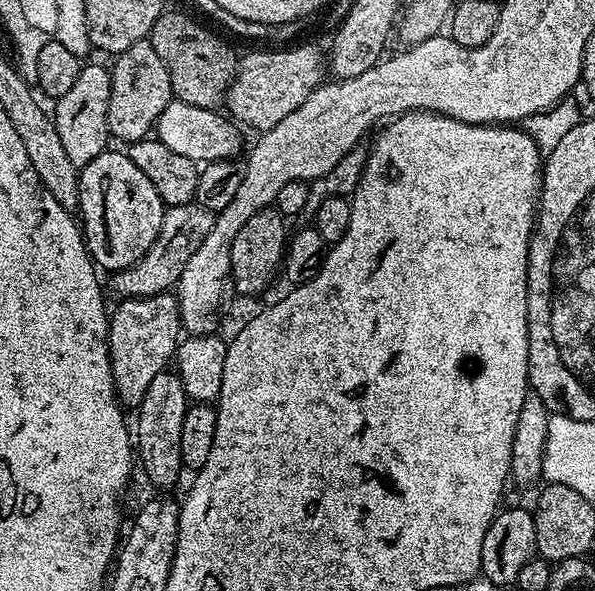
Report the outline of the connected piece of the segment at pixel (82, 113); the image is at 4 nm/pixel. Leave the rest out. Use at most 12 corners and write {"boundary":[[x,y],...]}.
{"boundary":[[81,66],[53,104],[65,154],[77,167],[105,152],[111,77]]}

